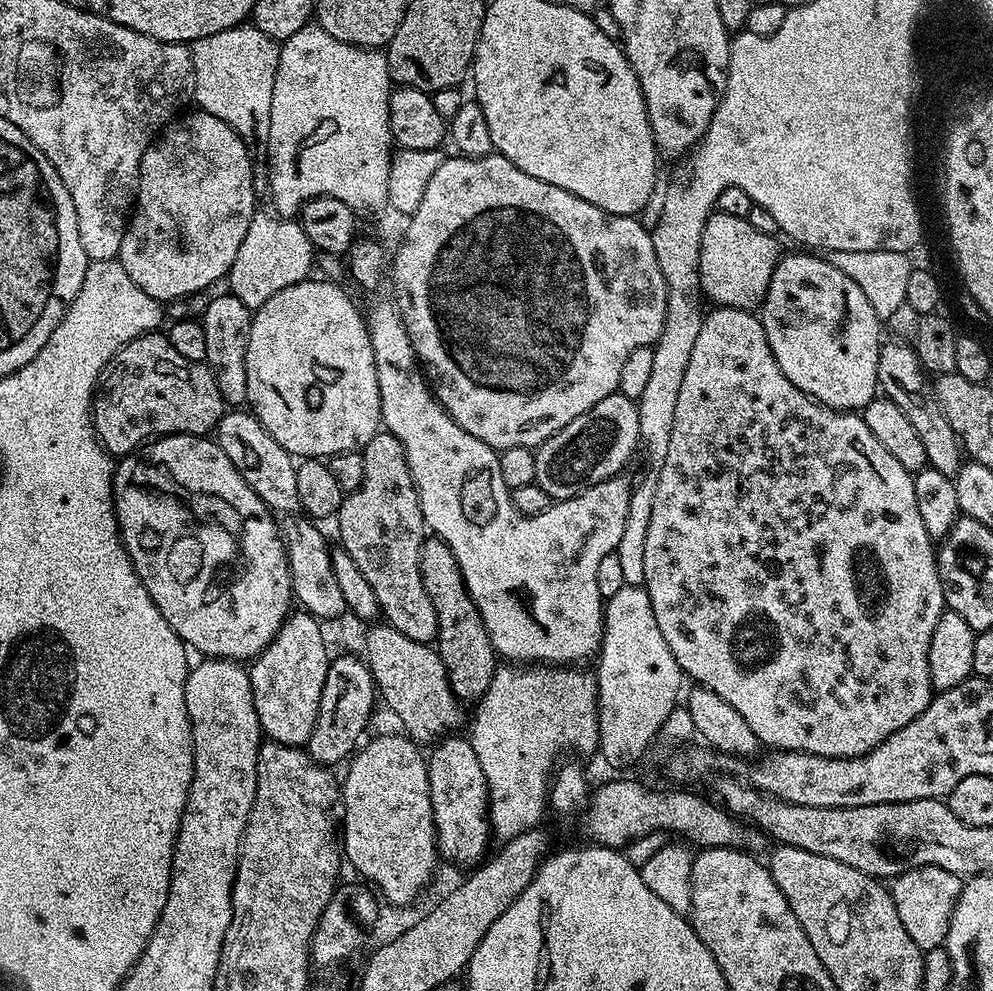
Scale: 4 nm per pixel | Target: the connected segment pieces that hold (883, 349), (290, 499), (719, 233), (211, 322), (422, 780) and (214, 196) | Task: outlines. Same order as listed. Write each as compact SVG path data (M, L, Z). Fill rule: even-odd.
M896 340L890 341L889 344L888 341L881 343L876 382L879 391L889 396L894 406L901 408L902 414L906 414L907 420L914 425L914 430L918 430L918 438L926 449L928 467L955 477L962 463L960 439L954 434L954 426L950 426L948 415L944 413L944 407L936 396L929 373L920 365L915 347L911 343L899 344Z
M228 410L216 423L214 429L216 444L224 451L226 458L234 462L238 474L246 478L250 490L266 502L266 506L276 514L296 514L300 512L298 502L298 486L296 485L297 461L258 422L258 418L248 410ZM244 411L244 412L240 412Z
M713 211L712 215L708 217L700 239L700 287L705 297L713 305L721 308L752 310L763 305L764 296L768 293L770 286L770 278L782 255L782 249L776 245L776 239L775 235L767 236L762 234L762 230L754 230L754 226L750 226L748 219L743 216Z
M230 294L216 296L204 308L202 323L206 334L206 363L218 382L225 405L240 406L247 401L246 394L246 346L250 342L250 326L253 309Z
M399 735L380 736L368 745L365 743L347 765L348 777L342 780L342 856L365 876L361 877L369 885L378 889L385 901L408 904L431 882L436 872L438 845L425 753L420 753L421 745L417 741L407 735Z
M188 110L168 124L142 154L140 184L120 247L120 265L150 298L161 302L180 300L227 277L238 246L246 238L252 216L258 210L258 189L252 181L254 161L242 138L222 118L199 110Z

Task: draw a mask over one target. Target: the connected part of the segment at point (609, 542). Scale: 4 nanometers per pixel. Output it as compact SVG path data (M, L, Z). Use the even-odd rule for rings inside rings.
M391 299L374 301L369 308L366 308L366 319L368 321L370 342L374 346L374 366L378 370L380 418L383 427L390 434L394 434L394 438L398 438L402 444L402 450L412 475L412 481L418 490L418 502L422 506L422 518L427 531L433 537L446 542L446 546L450 546L450 550L454 554L454 558L462 572L462 578L466 582L466 590L470 594L474 606L478 606L478 614L482 614L482 622L490 634L490 642L494 646L497 657L504 659L505 656L508 659L505 661L515 662L520 666L532 666L535 664L540 666L576 666L584 662L580 660L588 660L591 656L593 659L599 653L600 643L604 637L605 601L598 594L598 566L602 563L602 558L606 558L606 554L616 550L618 542L622 538L622 529L626 527L626 514L630 514L633 481L628 481L627 475L624 474L611 476L609 480L598 482L594 486L582 490L577 496L572 496L569 500L555 501L549 508L542 510L542 514L524 516L514 506L511 491L502 480L502 466L500 465L497 449L486 446L486 442L474 438L474 434L466 434L466 430L462 430L462 426L458 426L458 422L454 422L454 418L448 416L444 407L433 396L429 381L422 371L420 361L416 358L416 351L406 334L404 323L395 303Z

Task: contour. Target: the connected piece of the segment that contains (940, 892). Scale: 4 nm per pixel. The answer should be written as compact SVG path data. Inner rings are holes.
M938 866L911 868L891 881L890 891L894 898L894 906L898 906L898 918L902 918L906 934L914 938L914 946L918 946L921 952L934 950L947 941L950 918L960 897L961 887L961 877Z

